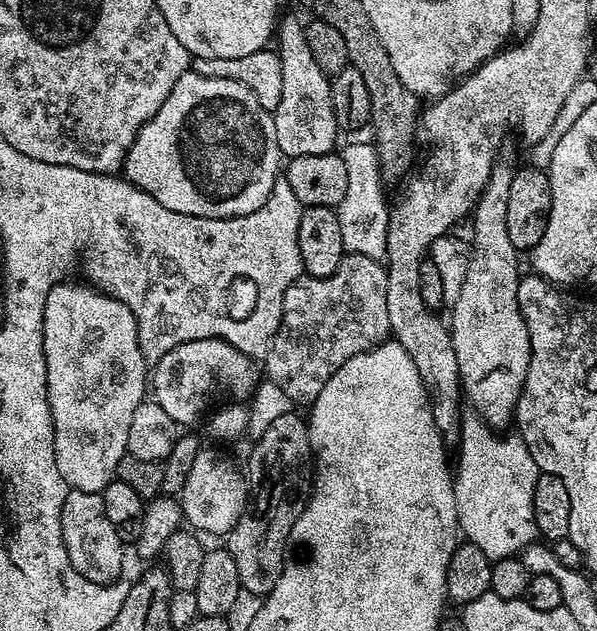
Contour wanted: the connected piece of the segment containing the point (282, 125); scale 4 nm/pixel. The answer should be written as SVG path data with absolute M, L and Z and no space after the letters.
M284 18L276 26L276 52L280 56L284 88L280 92L280 104L272 111L279 155L291 159L331 153L339 145L340 131L336 124L336 112L332 112L330 78L320 72L316 59L308 49L303 23L294 18Z

